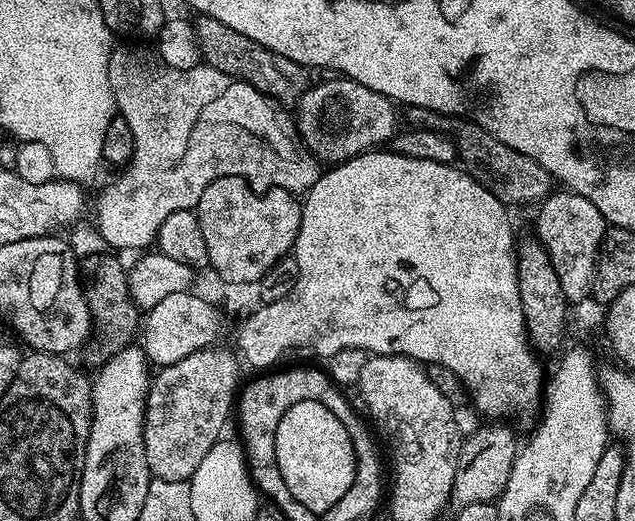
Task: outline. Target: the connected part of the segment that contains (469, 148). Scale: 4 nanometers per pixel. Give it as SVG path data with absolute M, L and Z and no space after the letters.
M418 106L408 107L408 125L414 130L438 130L441 134L452 135L457 144L457 153L462 159L469 158L467 173L475 181L483 184L500 202L512 206L525 206L528 202L540 203L549 197L555 186L555 179L531 156L503 144L503 140L495 140L476 121L466 120L461 116L440 114Z

